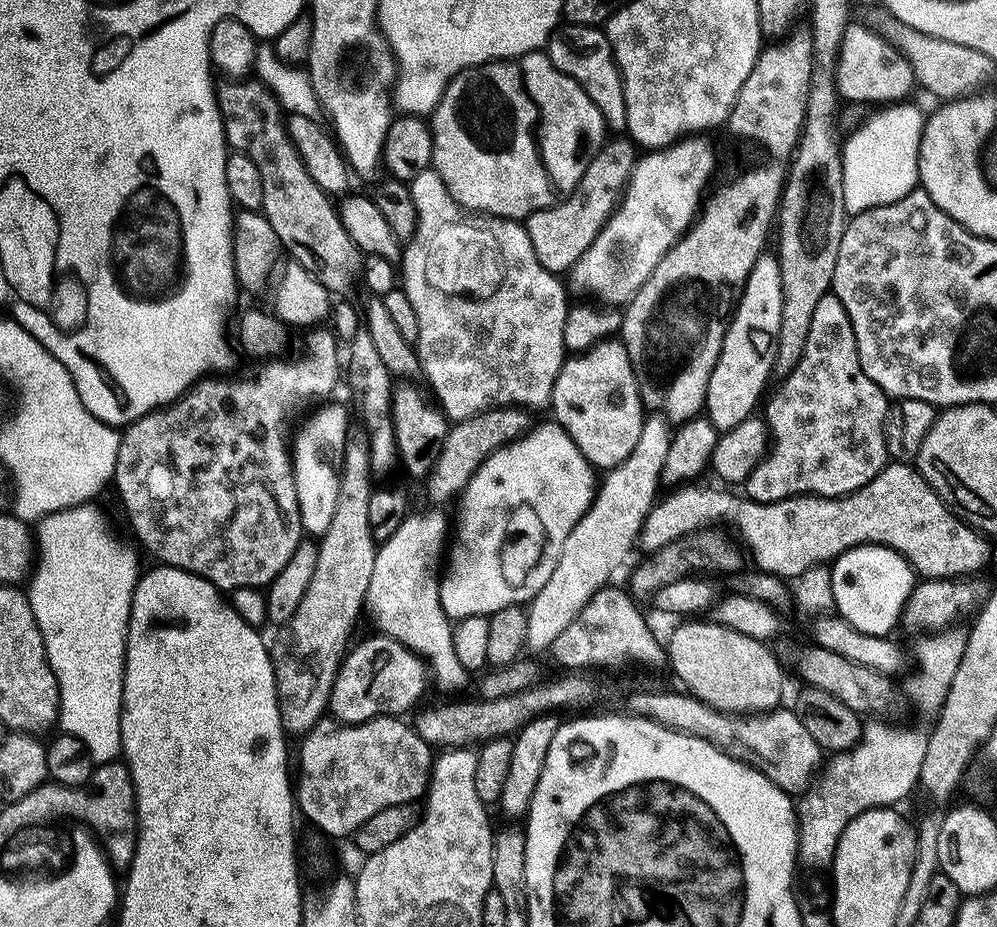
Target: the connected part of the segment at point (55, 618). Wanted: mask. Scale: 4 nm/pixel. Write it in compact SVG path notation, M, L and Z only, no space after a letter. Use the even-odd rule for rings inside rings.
M81 506L78 508L67 508L65 512L56 512L52 516L46 517L45 520L39 521L38 531L34 536L35 543L38 545L38 558L40 554L40 565L36 568L36 573L32 576L32 592L30 599L34 618L42 630L42 638L46 646L46 654L50 666L60 683L60 719L59 727L63 735L72 736L85 747L89 759L93 765L115 764L124 755L124 743L122 742L122 710L124 709L124 659L128 653L128 623L132 617L132 599L136 583L140 581L142 567L140 560L124 544L119 544L112 537L112 532L108 529L108 524L104 521L102 513L96 509L96 506Z

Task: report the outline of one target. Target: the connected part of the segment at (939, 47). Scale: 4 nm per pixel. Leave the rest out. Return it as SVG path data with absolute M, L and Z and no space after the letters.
M895 15L885 16L885 20L878 25L878 31L911 63L916 83L922 90L924 88L930 94L950 94L949 96L975 95L981 91L980 52L943 41L940 37L920 33L916 27L904 24Z

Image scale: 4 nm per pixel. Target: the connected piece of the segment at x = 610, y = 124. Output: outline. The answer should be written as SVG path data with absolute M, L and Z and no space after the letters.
M565 23L556 29L548 40L546 54L586 94L590 94L590 102L602 110L602 118L606 122L609 133L624 134L628 131L628 115L626 114L626 90L624 79L620 73L618 62L614 58L614 50L608 41L607 31L590 26L578 26L577 24Z

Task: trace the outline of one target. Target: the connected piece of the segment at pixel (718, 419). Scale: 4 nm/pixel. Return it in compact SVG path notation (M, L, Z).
M764 254L754 266L745 284L744 294L735 305L721 358L710 379L706 418L716 427L717 432L729 432L742 426L742 422L753 419L755 412L752 411L759 406L760 399L761 404L765 399L769 391L768 379L773 379L776 370L783 305L784 291L779 259L775 255Z

